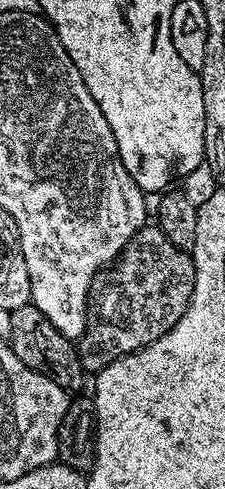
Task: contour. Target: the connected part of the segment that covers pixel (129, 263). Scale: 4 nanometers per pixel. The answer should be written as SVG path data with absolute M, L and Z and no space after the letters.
M147 223L123 247L118 258L95 274L87 295L86 327L77 341L79 361L91 375L96 375L121 356L132 355L159 340L172 330L187 312L196 285L195 262L188 250L173 244L157 225Z

